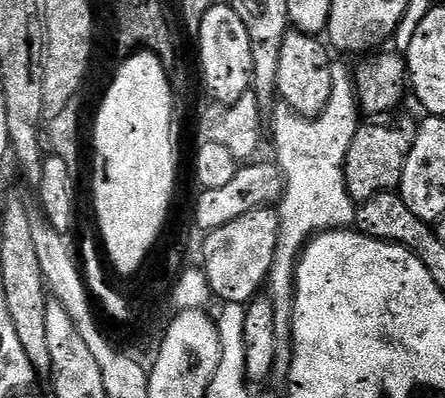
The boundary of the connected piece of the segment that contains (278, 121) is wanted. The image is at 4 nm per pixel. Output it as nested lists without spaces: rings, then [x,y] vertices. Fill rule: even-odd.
[[[340,61],[332,69],[332,97],[324,113],[315,119],[296,114],[286,104],[279,104],[272,115],[272,141],[275,163],[282,171],[283,192],[277,206],[278,229],[276,254],[266,281],[264,293],[274,305],[276,317],[275,364],[273,376],[289,376],[295,356],[294,334],[294,268],[303,247],[315,235],[325,231],[345,230],[357,222],[357,204],[347,191],[344,165],[351,141],[362,123],[353,72]]]

